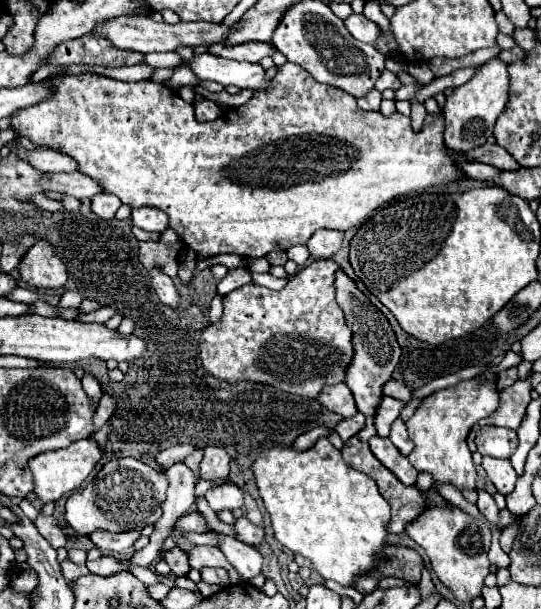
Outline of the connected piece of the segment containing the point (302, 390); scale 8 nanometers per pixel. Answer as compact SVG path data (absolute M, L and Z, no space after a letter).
M313 260L279 292L251 282L223 296L221 320L217 324L209 324L199 340L199 356L207 374L225 382L261 382L305 398L317 398L323 386L345 382L347 366L353 360L353 334L345 322L343 310L335 302L337 270L339 266L333 260Z

